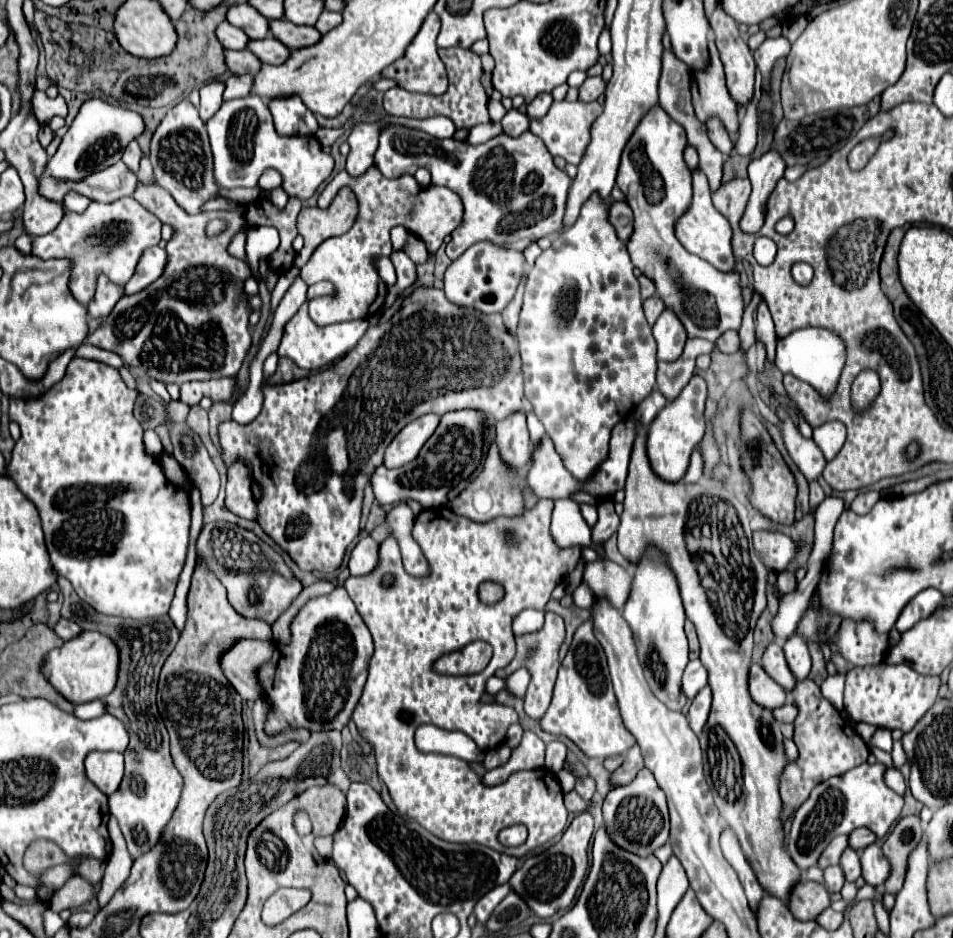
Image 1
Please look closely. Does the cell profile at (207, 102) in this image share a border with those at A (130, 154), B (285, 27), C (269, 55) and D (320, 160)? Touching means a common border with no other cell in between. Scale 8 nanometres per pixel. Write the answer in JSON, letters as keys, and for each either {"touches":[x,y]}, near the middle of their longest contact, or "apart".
{"A":"apart","B":"apart","C":"apart","D":{"touches":[215,112]}}

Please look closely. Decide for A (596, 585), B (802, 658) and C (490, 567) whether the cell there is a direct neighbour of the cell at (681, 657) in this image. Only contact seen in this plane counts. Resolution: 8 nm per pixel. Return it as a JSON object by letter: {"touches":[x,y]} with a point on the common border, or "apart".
{"A":{"touches":[629,593]},"B":"apart","C":"apart"}

